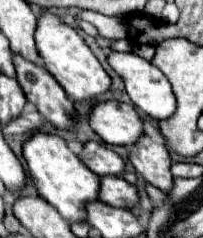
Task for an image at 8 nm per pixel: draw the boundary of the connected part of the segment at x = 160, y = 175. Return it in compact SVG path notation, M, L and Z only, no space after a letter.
M149 135L139 137L139 141L129 151L129 161L133 163L135 171L151 185L161 191L169 191L173 185L171 175L171 157L163 143L153 141Z

